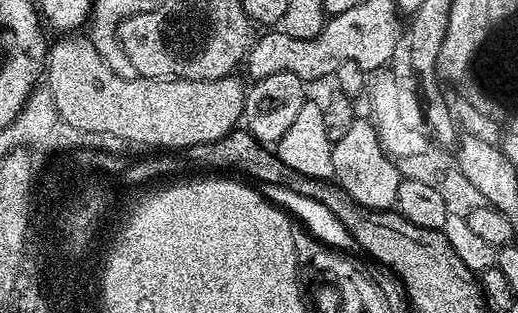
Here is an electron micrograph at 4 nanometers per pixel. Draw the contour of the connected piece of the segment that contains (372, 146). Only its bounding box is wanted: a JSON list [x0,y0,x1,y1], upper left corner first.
[331,118,402,211]

